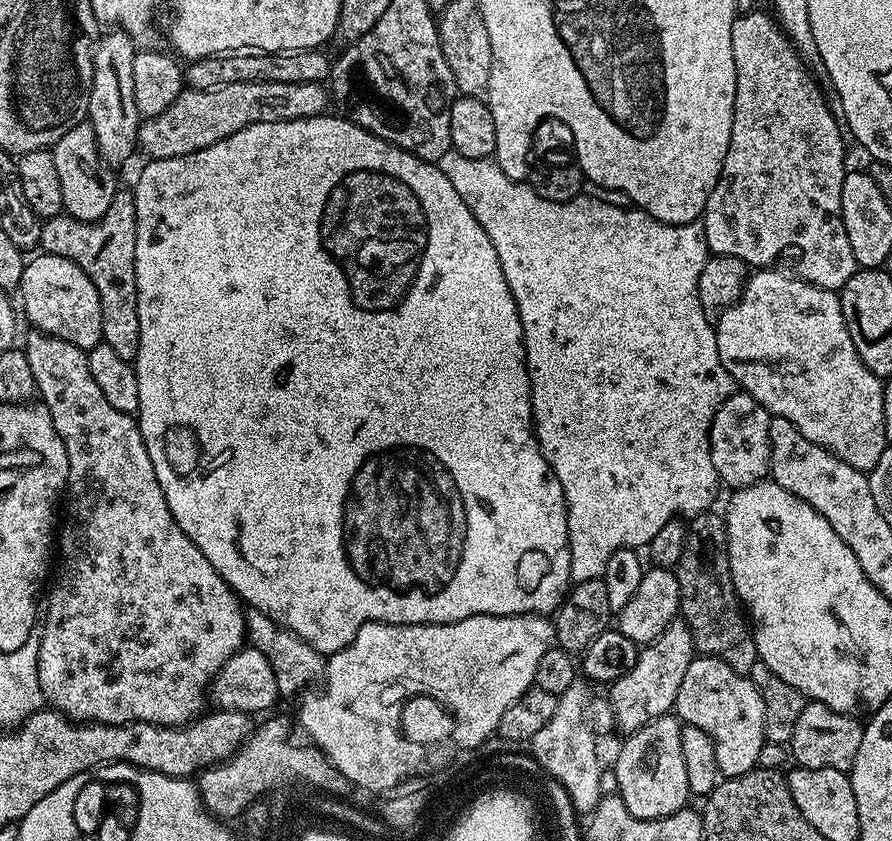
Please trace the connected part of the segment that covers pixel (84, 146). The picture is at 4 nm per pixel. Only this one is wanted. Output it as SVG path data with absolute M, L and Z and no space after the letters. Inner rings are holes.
M85 122L66 130L58 143L52 145L54 166L62 181L62 202L64 212L79 220L97 220L106 214L110 202L116 196L118 185L113 169L104 161L98 148L98 138L94 136L92 125Z

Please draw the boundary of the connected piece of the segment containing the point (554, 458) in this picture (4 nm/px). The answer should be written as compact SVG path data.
M449 150L438 161L438 167L446 174L446 178L450 178L454 190L462 194L462 202L470 206L470 214L474 214L474 218L478 218L478 226L486 230L486 238L494 242L494 254L498 254L498 262L502 262L502 274L506 274L506 286L510 286L510 294L514 294L514 302L520 311L532 387L532 419L536 440L562 486L568 511L566 526L570 546L571 583L599 580L603 577L606 562L610 562L610 554L614 554L614 550L643 549L652 541L654 534L658 534L658 530L666 526L666 522L679 516L697 516L715 505L712 503L716 500L716 488L718 489L720 479L714 470L714 461L710 458L708 431L712 429L714 414L720 409L722 402L726 402L737 391L738 385L726 366L722 366L716 345L716 329L713 321L706 318L702 302L698 302L698 274L702 274L702 266L710 255L703 223L664 224L635 206L619 208L608 200L599 200L598 197L587 194L559 204L539 196L532 189L531 183L511 180L506 174L502 174L492 158L462 158L462 154Z

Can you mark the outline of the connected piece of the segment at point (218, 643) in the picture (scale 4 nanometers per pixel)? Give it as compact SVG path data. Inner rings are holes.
M29 331L28 341L22 344L22 351L26 354L26 358L30 362L30 370L34 374L34 382L36 383L36 392L42 403L50 410L50 418L54 418L54 430L58 430L58 434L62 438L62 442L66 446L66 458L68 459L68 483L66 485L66 508L68 504L68 517L63 517L62 527L58 532L58 556L60 552L60 569L56 572L56 581L52 584L52 593L48 596L48 613L43 613L42 627L39 629L40 645L38 646L38 682L42 686L42 694L45 701L55 711L61 712L68 719L86 724L161 724L162 726L170 726L178 728L182 724L190 724L193 720L200 719L205 715L206 707L204 708L204 696L209 695L212 678L218 674L218 670L222 670L222 666L246 644L246 612L242 607L242 601L239 596L233 592L225 580L218 574L218 570L214 570L214 566L210 566L210 562L206 562L206 554L202 554L202 550L198 550L198 546L194 546L194 542L190 542L190 538L182 530L182 526L178 526L178 522L174 522L174 514L170 514L170 506L166 506L166 494L162 494L162 486L158 486L158 474L154 474L154 462L150 462L150 454L146 450L146 442L140 433L140 425L135 415L123 412L122 410L114 410L114 406L110 406L110 402L106 402L105 396L102 395L102 390L98 390L98 382L94 382L94 374L90 374L90 366L88 365L88 354L85 349L74 346L70 342L62 342L62 338L54 338L45 332Z

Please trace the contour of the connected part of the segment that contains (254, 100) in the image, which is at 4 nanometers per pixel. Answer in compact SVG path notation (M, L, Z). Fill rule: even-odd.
M234 82L214 90L188 88L158 116L149 116L140 125L139 151L153 160L178 158L206 150L230 134L238 134L246 126L258 122L282 122L322 116L329 111L330 92L323 83Z

